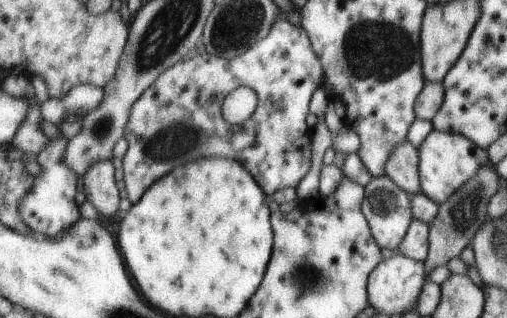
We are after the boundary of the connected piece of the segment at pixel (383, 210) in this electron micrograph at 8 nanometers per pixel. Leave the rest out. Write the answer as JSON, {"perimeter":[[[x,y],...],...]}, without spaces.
{"perimeter":[[[375,176],[364,187],[365,199],[362,201],[362,212],[368,221],[375,243],[381,249],[398,250],[414,215],[410,196],[400,188],[389,176]]]}

